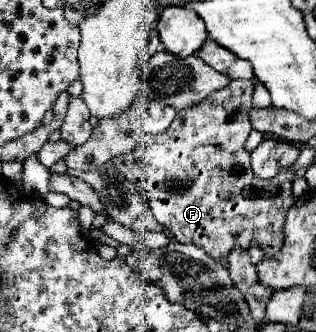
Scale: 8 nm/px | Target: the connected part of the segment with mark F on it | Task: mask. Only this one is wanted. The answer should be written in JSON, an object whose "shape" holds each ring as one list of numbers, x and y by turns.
{"shape":[[235,80,227,88,223,88,223,92,211,94,207,100,203,100,203,104,177,112,173,124,163,134,149,134,143,129,143,138,137,142,135,150,109,160,113,168,117,168,119,174,131,180,147,198,153,216,161,226,163,224,163,230,169,228,179,242,201,244,205,252,217,262,227,260,235,246,249,250,253,242,263,250,265,256,275,256,283,248,283,226,287,210,297,200,291,188,295,180,293,168,283,168,275,178,267,180,253,174,251,158,245,150,253,92,253,80]]}

